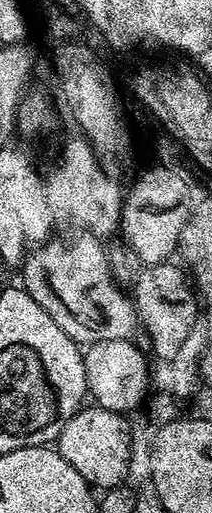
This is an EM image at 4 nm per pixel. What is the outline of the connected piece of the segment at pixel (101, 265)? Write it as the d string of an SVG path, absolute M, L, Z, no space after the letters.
M77 236L70 244L53 238L34 247L19 268L25 279L23 287L43 306L55 326L78 345L88 346L100 340L133 340L139 332L139 321L132 299L111 274L105 257L106 245L93 236Z

